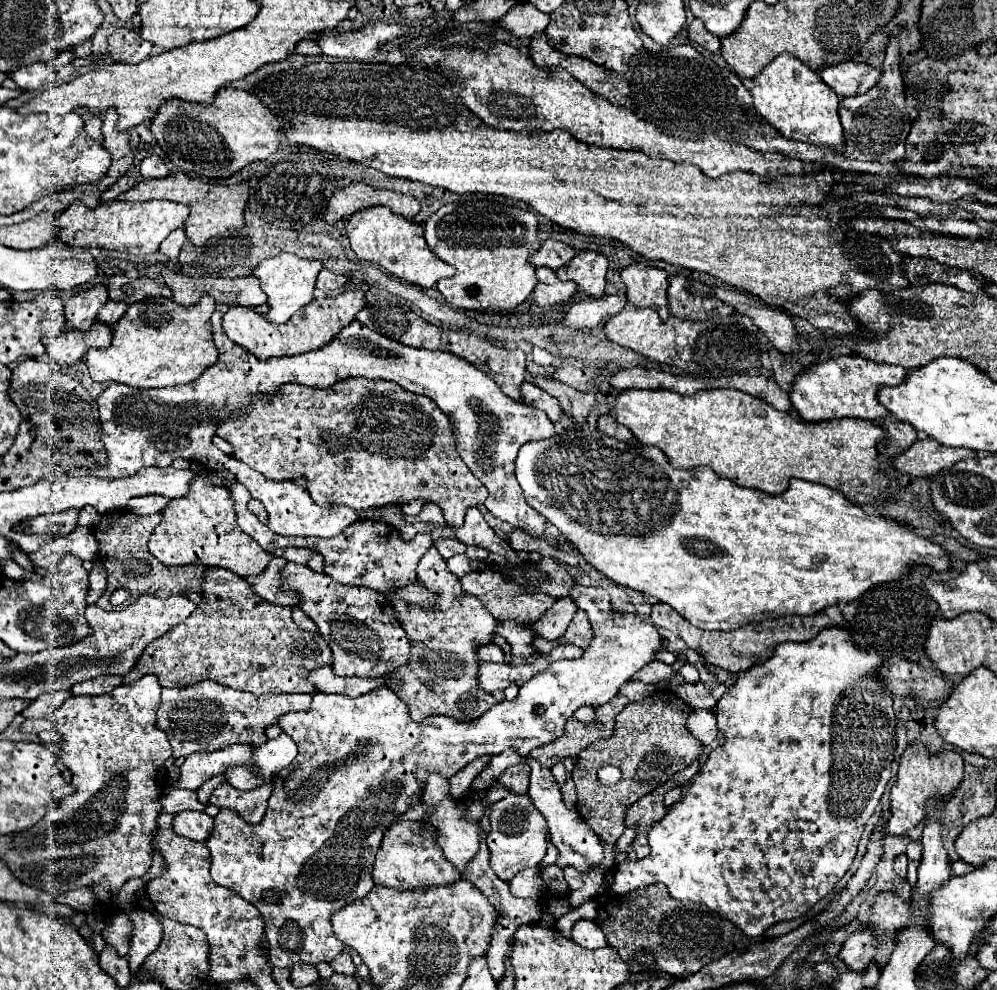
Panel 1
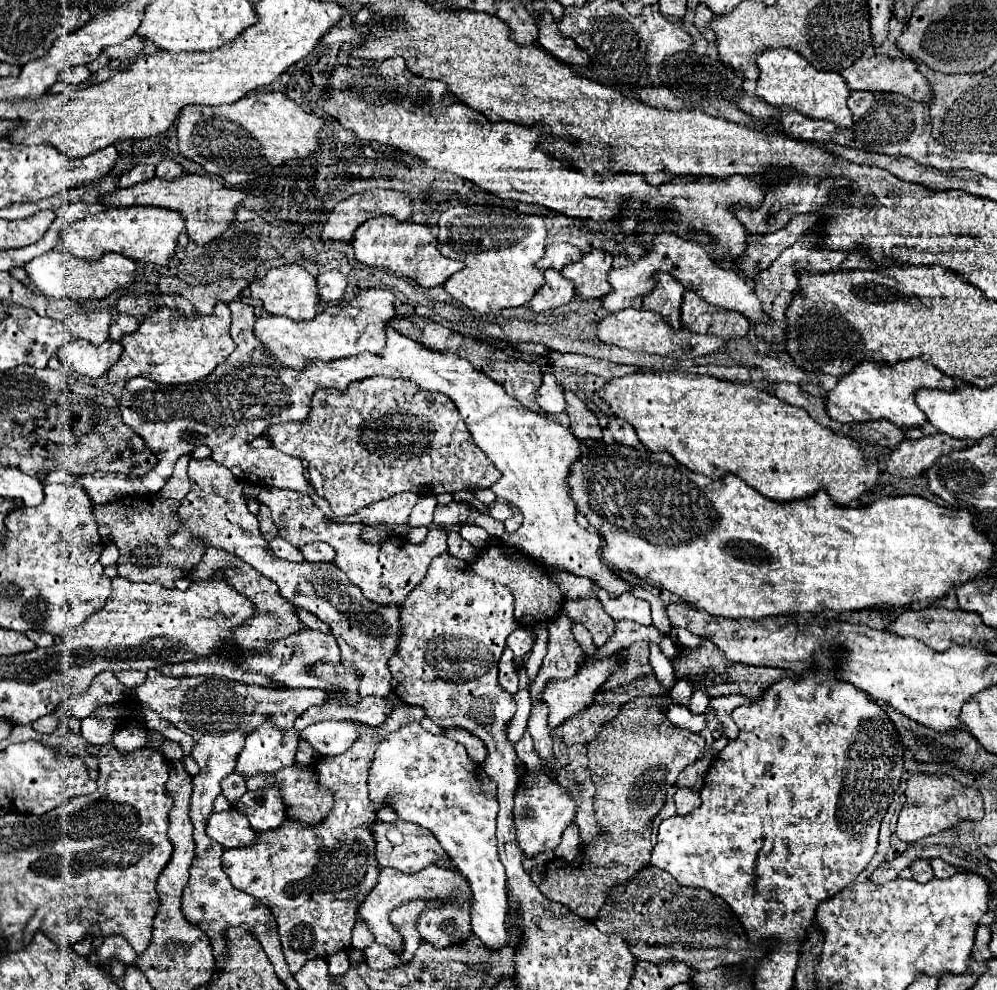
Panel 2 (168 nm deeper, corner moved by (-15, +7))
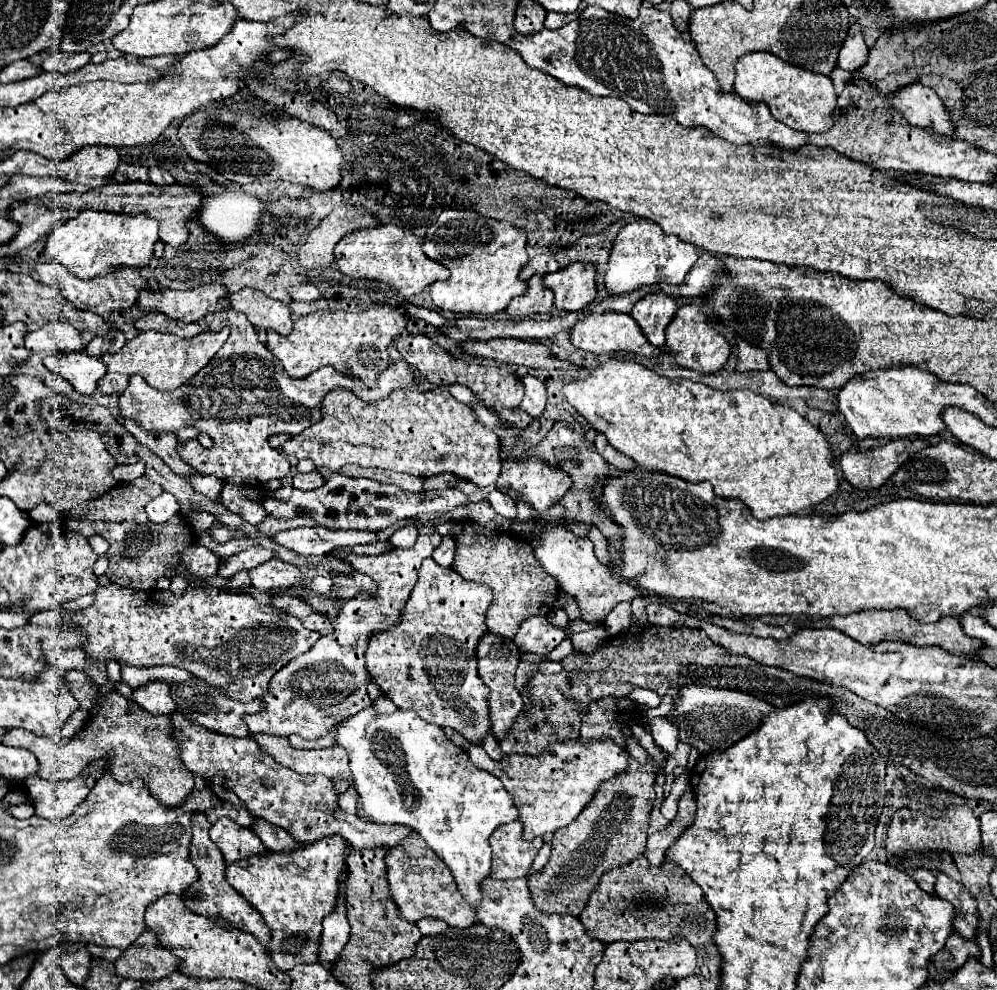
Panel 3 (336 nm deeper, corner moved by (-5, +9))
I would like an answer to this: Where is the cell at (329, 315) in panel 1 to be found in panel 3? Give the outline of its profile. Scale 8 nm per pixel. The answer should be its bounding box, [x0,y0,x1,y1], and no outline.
[267,304,405,386]

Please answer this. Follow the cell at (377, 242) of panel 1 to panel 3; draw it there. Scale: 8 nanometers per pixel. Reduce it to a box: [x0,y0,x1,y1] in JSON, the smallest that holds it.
[335,224,449,298]

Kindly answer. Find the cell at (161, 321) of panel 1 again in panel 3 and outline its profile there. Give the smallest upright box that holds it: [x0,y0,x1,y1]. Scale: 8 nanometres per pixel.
[99,328,229,394]

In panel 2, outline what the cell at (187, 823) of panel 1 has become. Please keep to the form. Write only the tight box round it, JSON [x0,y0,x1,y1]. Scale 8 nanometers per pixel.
[207,808,257,848]

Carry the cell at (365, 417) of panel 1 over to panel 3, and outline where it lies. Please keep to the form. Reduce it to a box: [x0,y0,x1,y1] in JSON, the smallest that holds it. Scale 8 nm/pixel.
[281,366,501,490]

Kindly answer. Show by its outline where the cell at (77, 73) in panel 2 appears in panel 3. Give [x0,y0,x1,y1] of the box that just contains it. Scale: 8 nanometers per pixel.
[45,52,91,74]

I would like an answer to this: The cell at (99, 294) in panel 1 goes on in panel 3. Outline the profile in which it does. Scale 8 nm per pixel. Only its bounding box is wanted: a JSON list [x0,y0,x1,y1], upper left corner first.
[25,320,83,352]

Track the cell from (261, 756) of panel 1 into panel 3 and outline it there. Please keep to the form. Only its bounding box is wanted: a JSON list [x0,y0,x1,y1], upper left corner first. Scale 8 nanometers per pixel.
[335,708,517,910]

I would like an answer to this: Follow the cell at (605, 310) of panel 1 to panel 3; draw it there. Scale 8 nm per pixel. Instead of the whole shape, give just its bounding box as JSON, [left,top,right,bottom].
[605,220,699,296]

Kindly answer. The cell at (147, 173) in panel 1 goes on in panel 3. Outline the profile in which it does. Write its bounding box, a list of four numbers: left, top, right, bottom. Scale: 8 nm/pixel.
[149,166,175,184]

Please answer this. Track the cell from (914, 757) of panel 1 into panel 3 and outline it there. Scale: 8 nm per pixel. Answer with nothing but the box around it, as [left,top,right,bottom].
[885,806,981,854]

